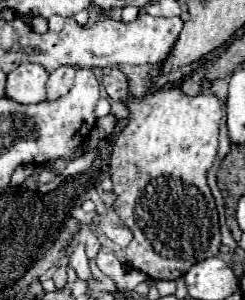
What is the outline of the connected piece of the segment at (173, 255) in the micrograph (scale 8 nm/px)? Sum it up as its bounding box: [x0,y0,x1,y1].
[103,70,221,280]

